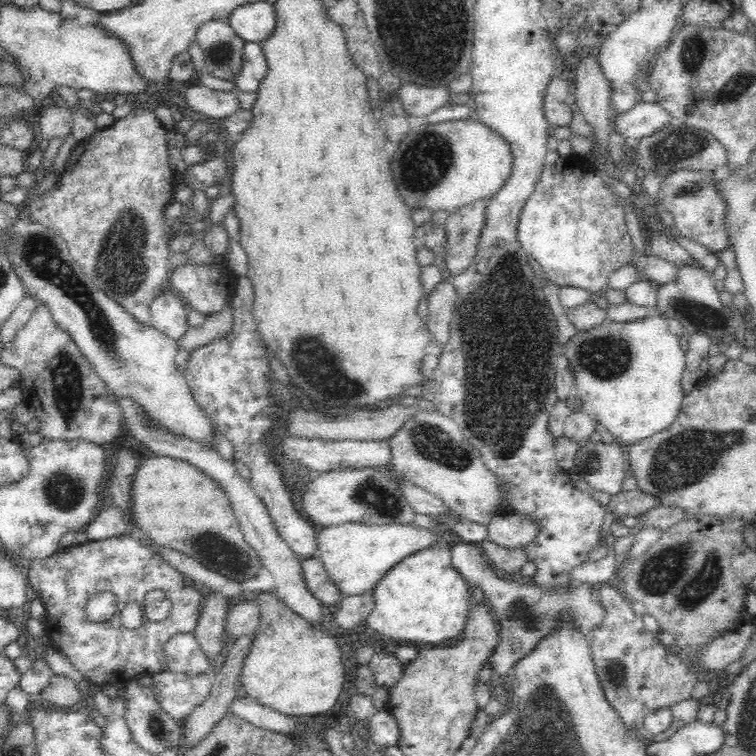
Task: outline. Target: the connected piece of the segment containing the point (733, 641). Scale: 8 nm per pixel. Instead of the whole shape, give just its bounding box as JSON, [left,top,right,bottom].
[700,623,754,671]

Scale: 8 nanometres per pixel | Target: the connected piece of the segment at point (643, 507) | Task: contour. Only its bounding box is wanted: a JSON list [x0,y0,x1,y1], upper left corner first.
[608,487,662,519]

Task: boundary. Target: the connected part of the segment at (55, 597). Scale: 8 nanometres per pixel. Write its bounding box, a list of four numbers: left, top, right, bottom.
[27,532,200,688]

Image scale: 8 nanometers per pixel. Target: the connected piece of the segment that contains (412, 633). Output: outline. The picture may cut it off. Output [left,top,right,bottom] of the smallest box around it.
[367,548,472,644]

